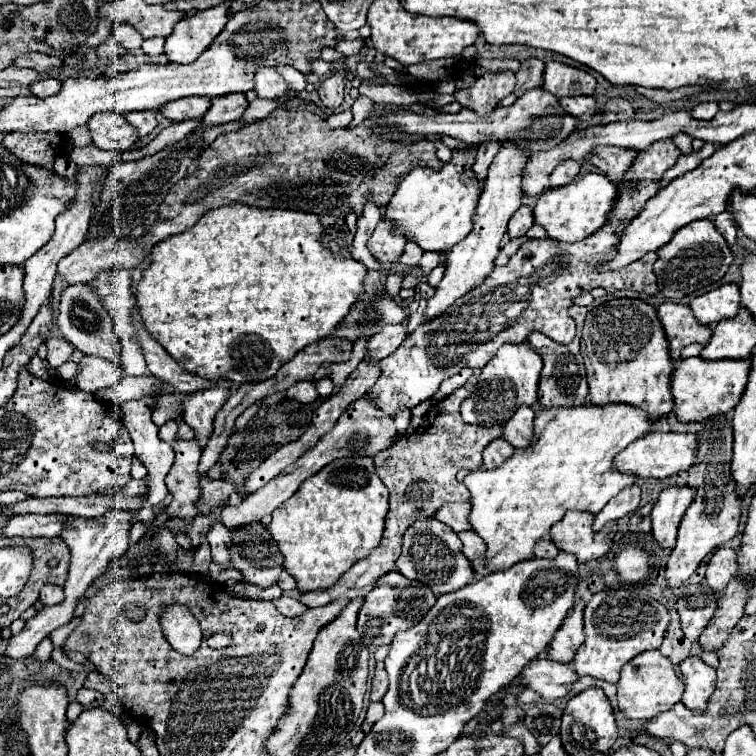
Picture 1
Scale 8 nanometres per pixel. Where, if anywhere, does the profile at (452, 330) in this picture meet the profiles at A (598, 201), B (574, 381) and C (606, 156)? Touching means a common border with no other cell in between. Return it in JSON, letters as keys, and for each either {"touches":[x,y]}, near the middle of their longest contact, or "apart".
{"A":{"touches":[594,231]},"B":{"touches":[553,339]},"C":{"touches":[628,167]}}

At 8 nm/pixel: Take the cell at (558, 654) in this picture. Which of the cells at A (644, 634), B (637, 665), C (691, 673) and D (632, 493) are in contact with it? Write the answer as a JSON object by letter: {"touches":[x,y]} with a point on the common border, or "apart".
{"A":{"touches":[583,632]},"B":"apart","C":"apart","D":"apart"}

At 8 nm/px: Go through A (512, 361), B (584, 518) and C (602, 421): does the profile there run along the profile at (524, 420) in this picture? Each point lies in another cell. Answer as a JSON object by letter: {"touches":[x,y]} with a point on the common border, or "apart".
{"A":{"touches":[515,412]},"B":"apart","C":{"touches":[533,433]}}

